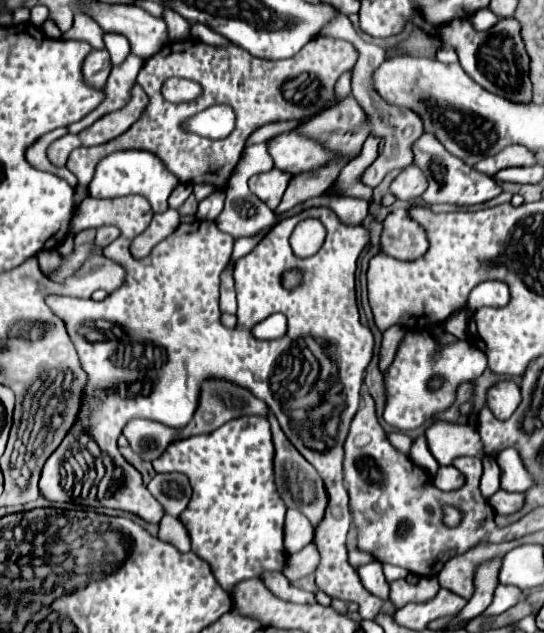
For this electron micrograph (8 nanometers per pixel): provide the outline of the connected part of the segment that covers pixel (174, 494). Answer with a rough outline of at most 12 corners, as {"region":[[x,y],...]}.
{"region":[[182,473],[156,475],[148,491],[168,515],[180,515],[192,495]]}

